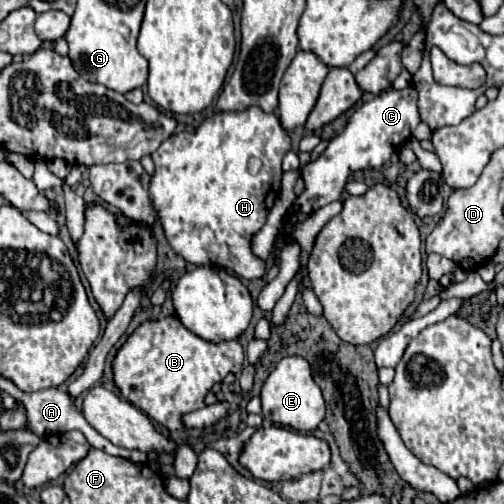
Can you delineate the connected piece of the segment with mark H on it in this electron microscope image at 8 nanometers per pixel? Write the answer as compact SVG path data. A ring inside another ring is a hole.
M248 107L244 111L218 111L214 113L214 117L206 119L194 133L178 133L178 135L172 135L170 139L166 139L154 153L152 153L152 159L154 159L154 165L156 165L156 173L150 181L150 199L152 199L152 205L164 225L164 231L166 231L166 239L170 243L170 247L180 255L184 257L188 263L194 263L194 265L220 265L220 267L226 267L230 271L234 271L236 275L244 277L244 279L260 279L264 277L266 273L266 263L254 255L252 251L252 237L262 229L262 225L266 223L266 217L268 217L268 211L270 207L274 205L278 193L280 193L280 179L282 179L282 159L284 155L292 149L292 141L286 133L286 129L282 127L278 115L274 113L266 113L266 111L260 111L260 107ZM258 157L262 167L258 173L250 173L250 161Z

